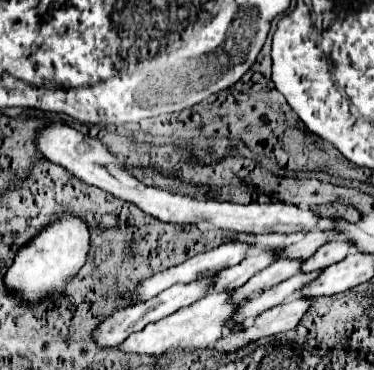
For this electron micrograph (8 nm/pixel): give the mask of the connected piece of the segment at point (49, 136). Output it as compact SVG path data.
M51 124L49 128L43 130L43 134L37 138L37 146L41 154L69 170L73 176L79 180L97 186L101 190L107 190L109 194L133 202L145 214L155 216L163 222L175 222L175 224L199 224L199 222L209 222L217 228L231 230L231 232L245 232L245 234L269 234L269 232L309 232L317 228L321 214L313 210L301 210L291 204L283 202L251 202L251 204L233 204L233 202L217 202L217 200L195 200L191 196L181 196L179 192L169 192L161 190L155 186L147 186L141 180L137 180L133 174L129 174L117 158L95 138L83 136L81 132L65 126L65 124Z

